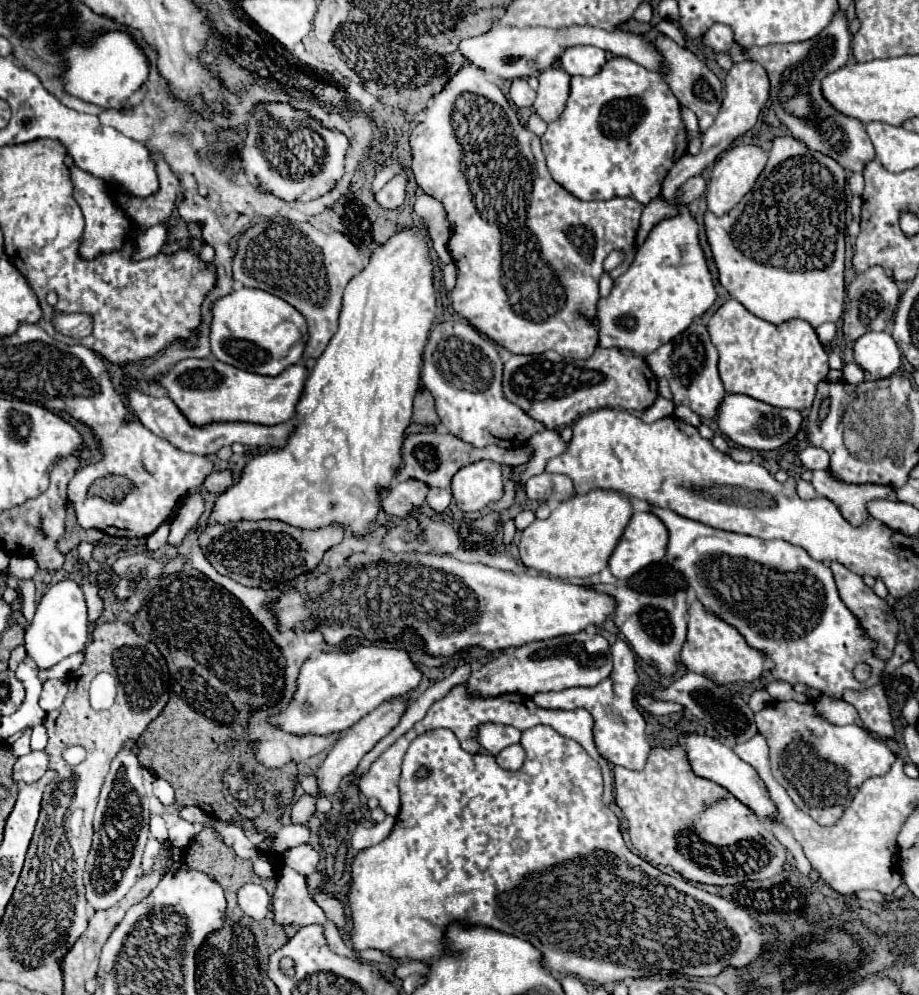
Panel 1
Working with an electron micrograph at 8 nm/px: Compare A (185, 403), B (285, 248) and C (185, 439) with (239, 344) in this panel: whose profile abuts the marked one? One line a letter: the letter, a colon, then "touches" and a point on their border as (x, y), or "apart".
A: touches (254, 372)
B: touches (289, 304)
C: apart

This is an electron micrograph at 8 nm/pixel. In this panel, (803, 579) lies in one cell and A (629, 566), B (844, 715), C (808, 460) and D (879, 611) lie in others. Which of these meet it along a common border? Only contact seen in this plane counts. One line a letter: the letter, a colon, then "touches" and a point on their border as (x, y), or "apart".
A: touches (667, 530)
B: touches (831, 696)
C: apart
D: touches (853, 615)

